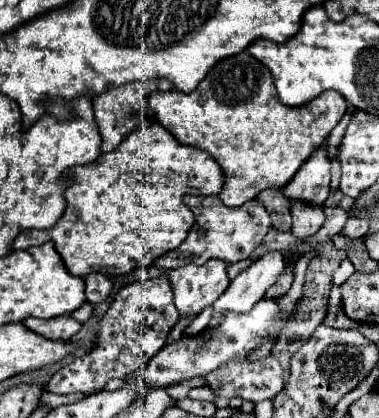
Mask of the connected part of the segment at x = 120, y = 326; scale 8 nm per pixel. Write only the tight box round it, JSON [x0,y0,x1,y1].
[47,277,179,395]

